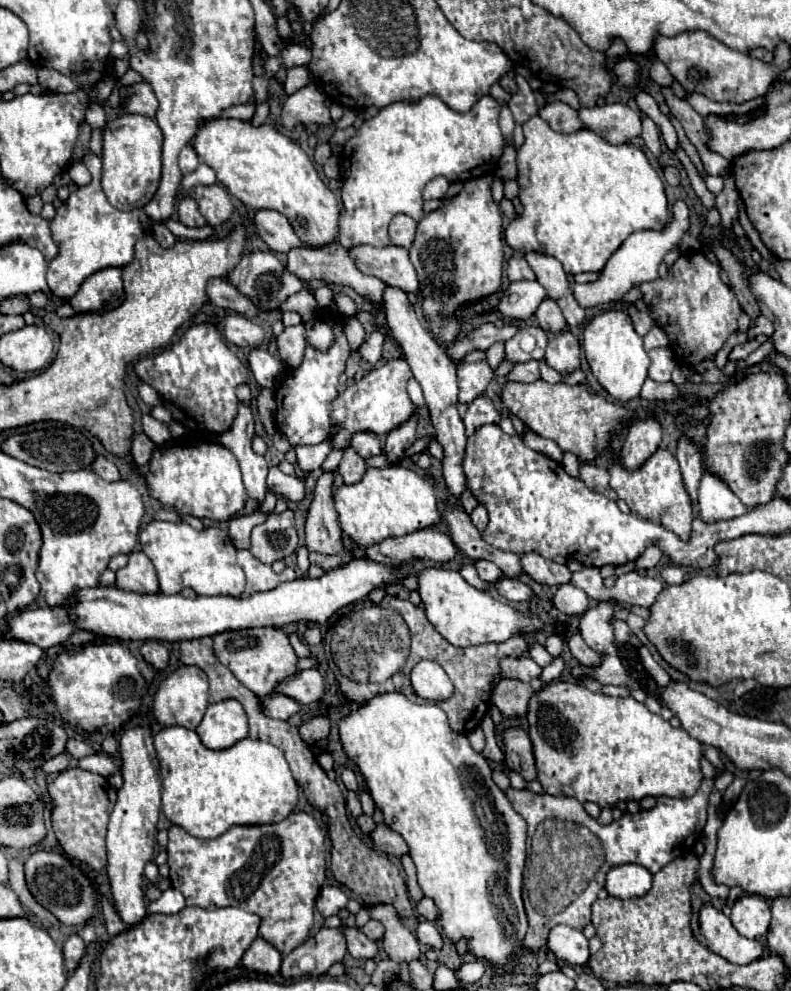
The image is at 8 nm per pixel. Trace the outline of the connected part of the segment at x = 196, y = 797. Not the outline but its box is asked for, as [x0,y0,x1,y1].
[154,727,298,839]

